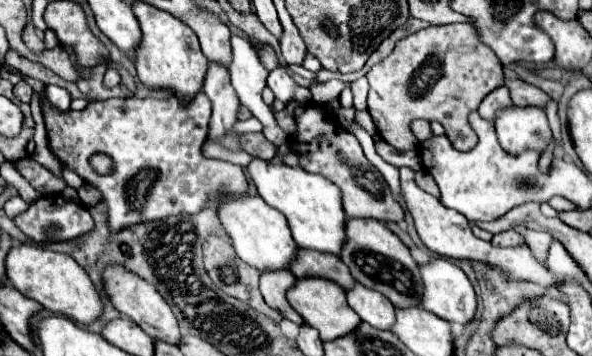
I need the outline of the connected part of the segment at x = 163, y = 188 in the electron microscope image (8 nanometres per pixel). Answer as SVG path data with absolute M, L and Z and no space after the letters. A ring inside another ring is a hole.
M199 91L191 101L183 103L179 97L169 97L169 99L139 99L139 97L127 97L127 99L105 99L105 101L91 101L83 111L65 111L65 113L57 113L57 109L53 109L53 105L49 105L45 101L43 105L43 117L45 117L45 127L47 127L47 135L49 135L49 145L51 145L51 151L55 153L55 157L71 167L73 171L77 171L85 183L97 187L101 193L103 193L103 203L107 205L107 213L109 213L109 229L111 233L115 233L117 229L123 229L125 225L135 225L135 223L141 223L141 221L153 221L153 219L165 219L169 215L181 215L183 211L187 213L199 213L211 195L245 195L247 193L247 181L245 181L245 173L243 173L243 167L239 165L233 165L233 163L225 163L225 161L213 161L213 159L207 159L203 157L201 153L201 147L207 139L207 125L209 125L209 117L211 117L211 101L205 97L203 91ZM93 151L105 151L111 159L113 159L113 171L107 173L107 175L99 175L89 159L93 155Z

